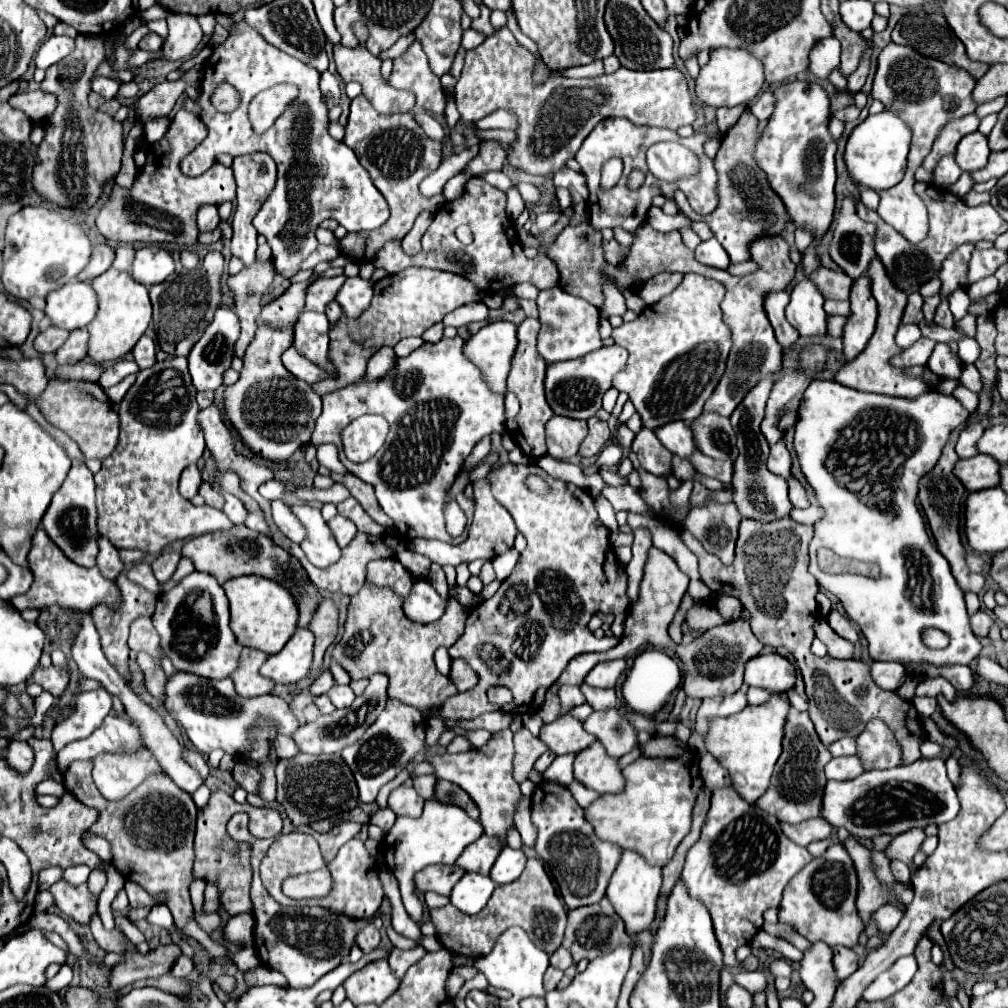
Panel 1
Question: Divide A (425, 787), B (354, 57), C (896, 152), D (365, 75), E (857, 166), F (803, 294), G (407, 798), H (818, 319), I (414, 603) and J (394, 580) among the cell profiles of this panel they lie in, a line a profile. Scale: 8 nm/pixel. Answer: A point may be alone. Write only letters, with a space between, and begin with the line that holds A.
A
B D
C E
F H
G
I
J

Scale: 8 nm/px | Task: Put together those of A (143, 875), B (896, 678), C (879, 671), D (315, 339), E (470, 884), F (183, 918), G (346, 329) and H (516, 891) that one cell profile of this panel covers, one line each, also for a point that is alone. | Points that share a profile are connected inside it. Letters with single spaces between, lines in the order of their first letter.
A F
B C
D
E
G
H

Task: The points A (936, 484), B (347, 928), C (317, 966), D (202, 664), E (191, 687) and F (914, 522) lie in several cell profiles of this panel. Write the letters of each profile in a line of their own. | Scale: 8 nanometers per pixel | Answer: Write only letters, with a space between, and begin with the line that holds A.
A
B C
D
E
F

